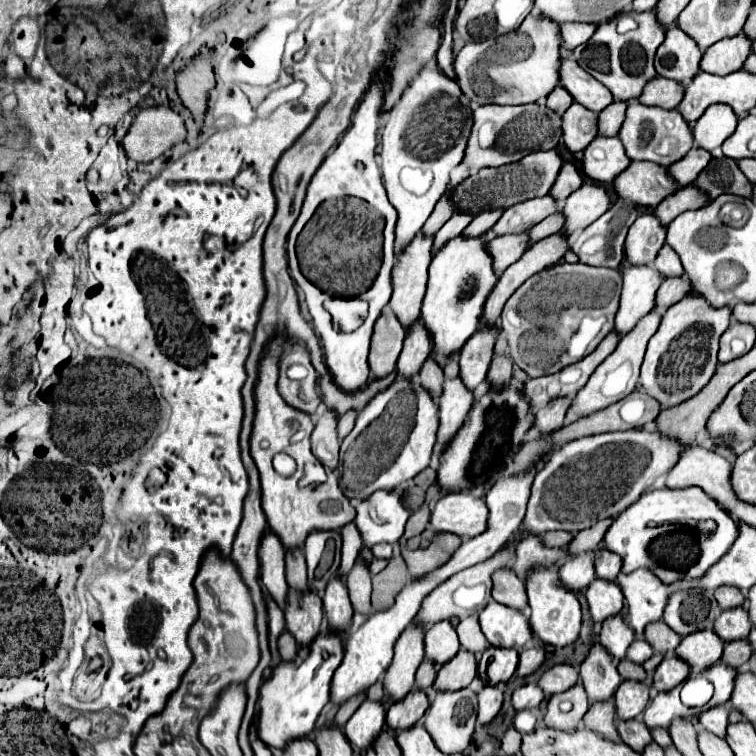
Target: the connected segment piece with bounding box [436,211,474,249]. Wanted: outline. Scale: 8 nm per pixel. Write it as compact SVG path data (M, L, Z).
M456 211L448 223L442 225L442 229L436 233L436 249L440 249L440 245L444 245L444 241L450 241L452 237L458 237L474 219L474 215L470 215L468 211Z

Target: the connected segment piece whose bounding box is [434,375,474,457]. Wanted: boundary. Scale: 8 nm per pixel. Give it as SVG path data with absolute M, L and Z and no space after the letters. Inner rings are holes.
M460 375L454 379L444 381L442 385L442 395L440 395L440 433L438 433L438 443L434 449L434 457L440 455L444 445L452 439L456 429L464 423L472 403L474 395L472 391L462 383Z

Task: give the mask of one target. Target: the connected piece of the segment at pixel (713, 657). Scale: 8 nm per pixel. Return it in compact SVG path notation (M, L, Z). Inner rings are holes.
M704 629L684 637L676 649L676 655L682 657L694 673L698 673L708 669L708 665L720 661L722 651L724 651L724 641L714 631Z

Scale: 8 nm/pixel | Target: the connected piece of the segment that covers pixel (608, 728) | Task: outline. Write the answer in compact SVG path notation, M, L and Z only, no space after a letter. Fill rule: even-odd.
M614 699L608 701L596 701L590 705L590 709L584 715L584 725L592 731L596 731L602 737L610 737L610 739L620 739L616 733L616 725L614 725L614 717L616 717L616 707L614 707Z

